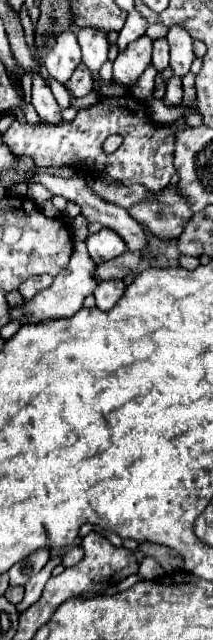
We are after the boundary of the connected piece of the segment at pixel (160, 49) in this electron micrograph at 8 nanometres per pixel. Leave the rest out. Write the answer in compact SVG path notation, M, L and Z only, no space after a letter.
M159 38L153 42L153 62L157 72L163 72L169 66L169 44L165 42L165 38Z

